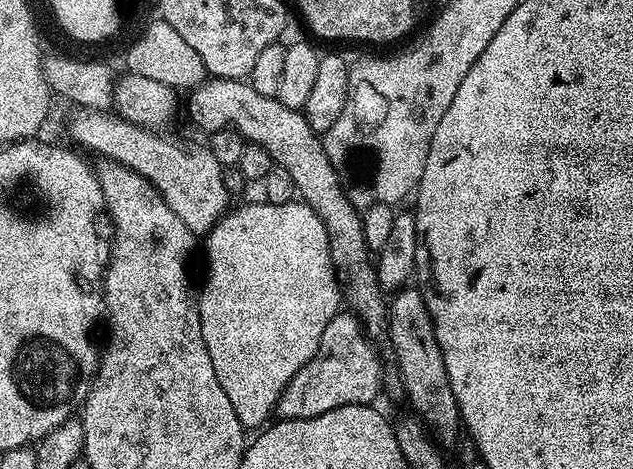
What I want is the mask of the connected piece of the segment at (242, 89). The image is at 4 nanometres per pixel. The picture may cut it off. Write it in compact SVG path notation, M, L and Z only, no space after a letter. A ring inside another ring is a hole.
M207 79L189 97L190 102L187 105L185 102L184 109L190 112L191 123L203 129L203 134L209 135L221 129L237 129L244 140L251 145L264 147L275 165L284 167L284 171L292 175L297 196L312 207L312 211L316 211L324 223L336 272L344 282L344 301L349 312L361 321L367 338L385 338L388 333L388 301L382 286L378 284L376 265L371 260L372 250L366 246L361 212L351 196L342 190L343 182L328 159L323 138L312 131L312 127L308 127L305 112L284 107L277 97L260 95L260 91L252 88L246 79Z

